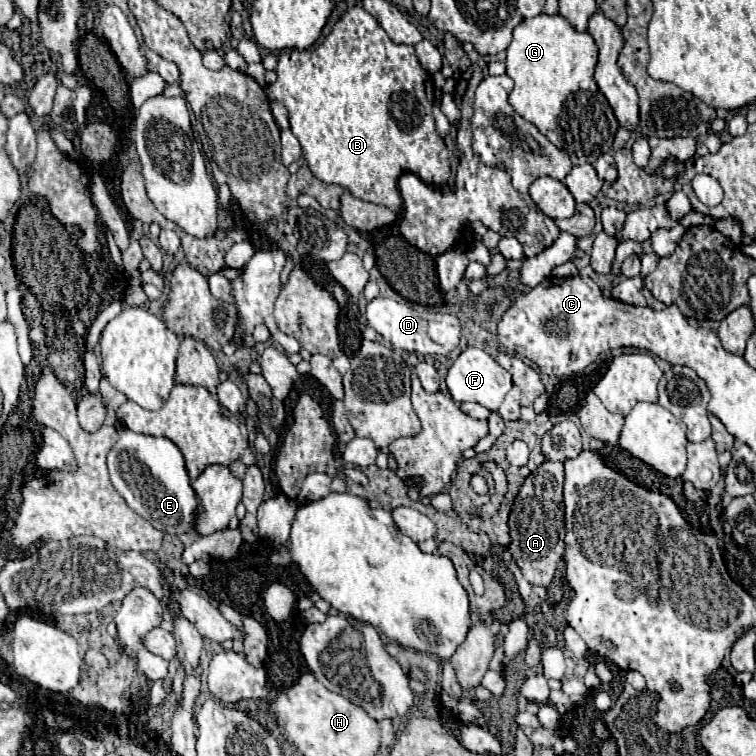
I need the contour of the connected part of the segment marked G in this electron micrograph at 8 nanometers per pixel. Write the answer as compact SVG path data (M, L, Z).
M537 15L521 21L513 31L513 41L507 47L507 75L515 81L513 91L509 93L509 103L513 109L529 123L533 123L557 149L565 151L575 165L593 163L599 155L611 151L613 137L619 129L613 109L605 101L605 95L599 91L593 81L593 69L597 65L597 45L589 33L575 31L569 21L561 15Z

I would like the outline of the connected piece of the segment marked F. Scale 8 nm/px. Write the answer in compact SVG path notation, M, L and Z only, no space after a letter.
M467 347L459 355L459 359L451 365L447 373L447 387L449 387L453 401L457 403L473 401L473 403L487 407L489 411L497 411L499 405L503 403L503 397L513 387L513 382L511 375L491 355L487 355L485 351L479 351L477 347Z

